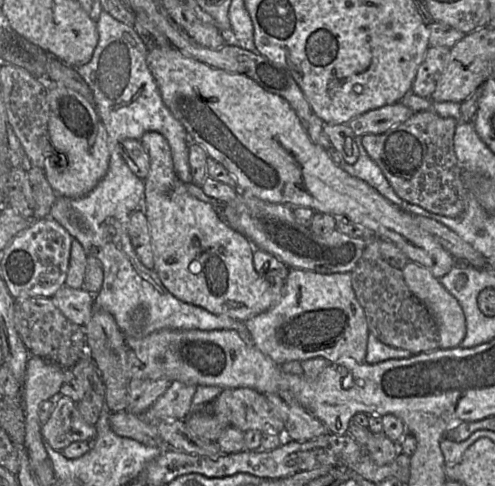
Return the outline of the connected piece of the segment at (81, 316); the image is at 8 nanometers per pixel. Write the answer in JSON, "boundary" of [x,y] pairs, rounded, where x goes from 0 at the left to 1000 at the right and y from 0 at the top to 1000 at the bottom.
{"boundary":[[[127,586],[105,609],[115,634],[145,665],[170,673],[192,638],[190,607],[174,595]]]}

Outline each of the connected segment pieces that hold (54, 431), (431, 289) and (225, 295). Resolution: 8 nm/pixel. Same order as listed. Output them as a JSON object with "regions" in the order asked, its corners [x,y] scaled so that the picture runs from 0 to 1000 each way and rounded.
{"regions":[[[[113,811],[101,823],[111,835],[97,864],[83,874],[81,889],[107,924],[125,928],[147,909],[184,909],[192,901],[192,874],[168,862],[143,819]]],[[[826,537],[812,553],[830,603],[863,634],[885,673],[889,716],[927,714],[941,689],[937,642],[887,574],[851,545]]],[[[315,270],[295,272],[285,294],[303,327],[303,350],[291,368],[293,395],[285,430],[303,467],[311,558],[335,595],[370,621],[487,663],[558,628],[576,603],[576,578],[564,568],[552,568],[554,578],[527,568],[513,551],[515,508],[507,496],[467,469],[424,420],[404,414],[376,393],[374,377],[364,372],[352,352],[345,305],[327,276]]]]}

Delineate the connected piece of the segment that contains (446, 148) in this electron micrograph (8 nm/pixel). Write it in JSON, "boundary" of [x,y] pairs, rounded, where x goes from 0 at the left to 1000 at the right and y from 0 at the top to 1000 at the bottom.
{"boundary":[[[875,228],[836,230],[824,247],[774,276],[735,278],[731,296],[812,412],[883,442],[923,449],[943,428],[943,387],[917,309],[921,261],[923,251],[915,243],[891,243]]]}

